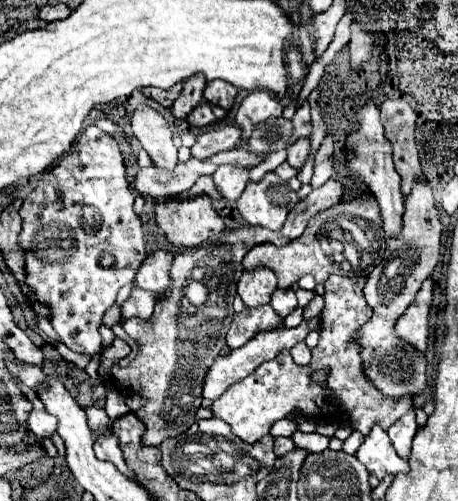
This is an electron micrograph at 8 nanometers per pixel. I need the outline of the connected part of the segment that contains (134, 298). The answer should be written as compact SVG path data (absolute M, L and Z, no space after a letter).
M133 287L131 297L121 307L121 321L127 321L131 317L139 317L147 321L153 315L153 307L155 307L155 297L151 297L151 293L139 287Z

